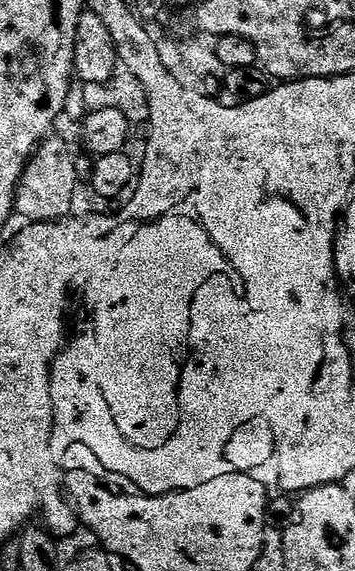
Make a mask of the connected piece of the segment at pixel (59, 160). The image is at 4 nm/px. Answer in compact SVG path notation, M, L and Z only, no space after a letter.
M56 136L46 138L25 166L21 183L17 186L16 213L22 214L30 223L59 222L62 218L70 217L74 213L73 198L75 202L79 194L77 174L79 166L68 144Z

